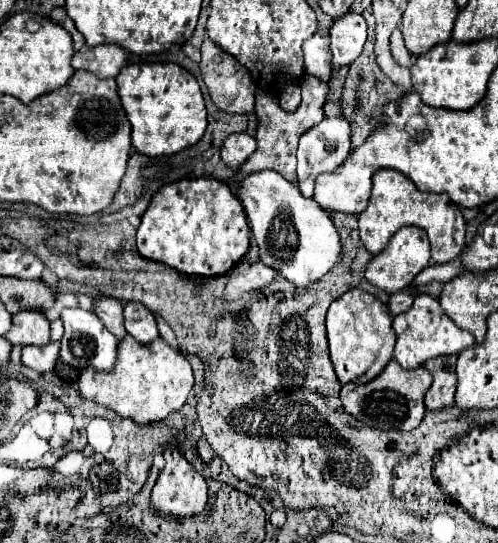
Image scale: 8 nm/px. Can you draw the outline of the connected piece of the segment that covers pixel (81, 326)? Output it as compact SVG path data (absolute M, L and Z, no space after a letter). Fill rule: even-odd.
M66 308L62 310L62 322L64 322L64 336L60 340L60 360L76 370L82 370L86 366L94 366L98 370L110 370L116 362L116 346L118 338L110 334L104 324L96 318L94 312L82 310L82 308Z

